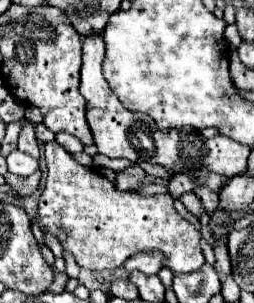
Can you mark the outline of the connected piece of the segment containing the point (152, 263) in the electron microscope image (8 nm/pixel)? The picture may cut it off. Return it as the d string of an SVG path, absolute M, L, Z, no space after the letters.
M137 253L133 257L129 257L125 263L123 263L123 269L127 273L131 271L141 271L145 275L153 275L153 273L159 273L161 269L161 257L157 257L157 253Z

